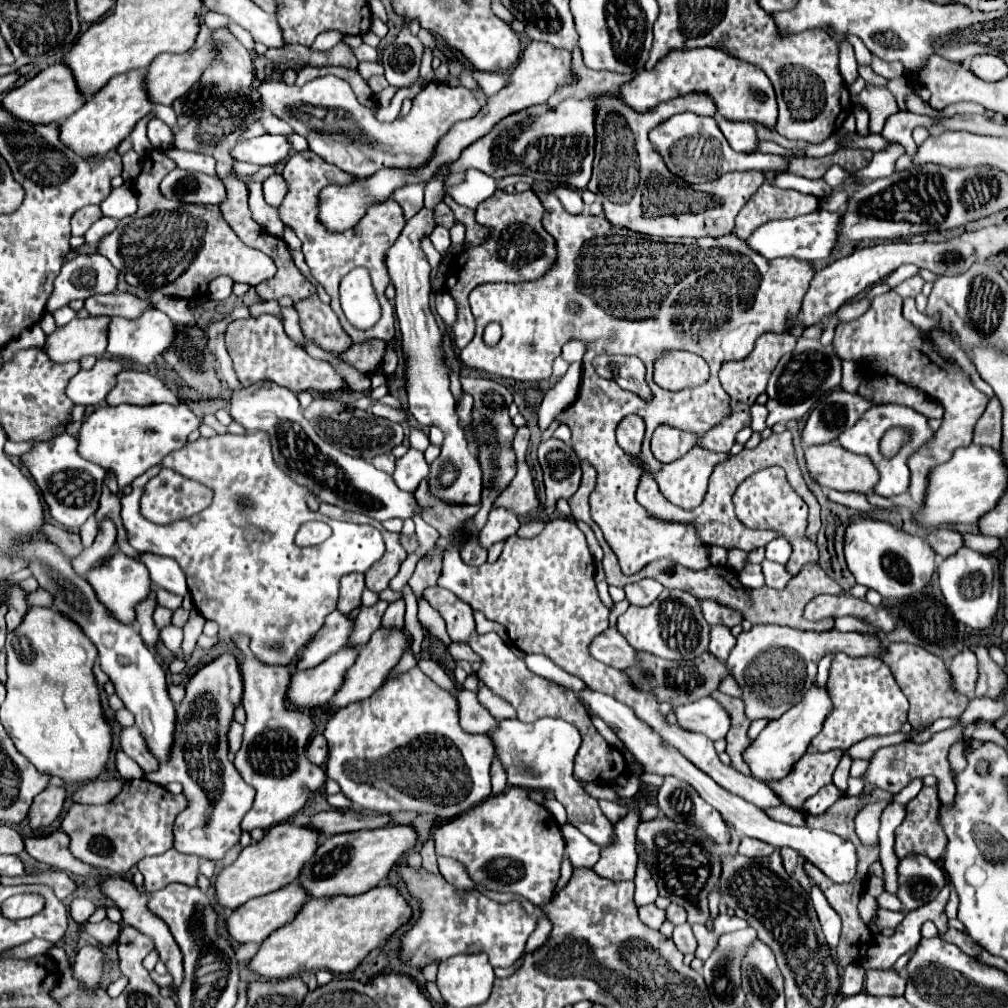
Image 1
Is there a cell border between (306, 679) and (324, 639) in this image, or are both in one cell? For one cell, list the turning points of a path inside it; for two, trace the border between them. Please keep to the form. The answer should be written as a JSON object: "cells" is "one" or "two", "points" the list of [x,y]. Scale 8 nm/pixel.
{"cells":"two","points":[[295,670],[301,671],[314,668],[317,664],[329,658],[331,654],[335,654],[335,652],[348,645]]}

